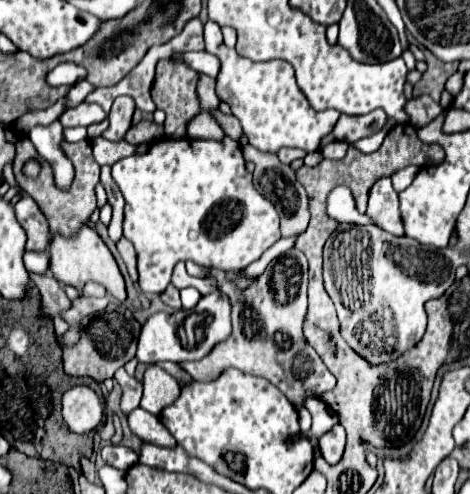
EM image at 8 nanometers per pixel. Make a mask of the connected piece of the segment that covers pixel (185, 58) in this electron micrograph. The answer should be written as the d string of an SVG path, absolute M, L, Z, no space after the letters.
M201 51L201 52L186 52L186 53L177 53L172 56L172 58L180 58L182 62L186 62L192 70L200 72L200 74L206 74L210 78L216 80L218 72L220 72L220 60L212 54Z

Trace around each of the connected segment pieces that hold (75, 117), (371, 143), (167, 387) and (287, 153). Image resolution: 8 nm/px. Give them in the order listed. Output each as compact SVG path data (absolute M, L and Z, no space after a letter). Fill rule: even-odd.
M82 102L80 106L72 108L72 110L66 110L60 118L62 126L90 126L94 122L100 122L106 118L106 112L98 106L98 104L88 104L88 102Z
M388 118L388 120L386 120L386 124L382 126L382 130L378 130L376 134L370 134L370 136L366 136L366 138L362 138L362 140L352 142L352 146L354 146L354 148L358 148L358 150L360 150L360 152L364 152L364 154L378 150L378 148L380 148L380 144L382 144L382 140L386 138L386 134L390 132L390 128L392 128L394 124L396 124L396 120L394 120L394 118Z
M150 364L144 372L144 394L140 408L150 414L160 414L166 404L172 404L172 398L178 396L178 382L158 364Z
M282 148L276 156L278 156L278 160L280 160L282 164L290 164L290 162L296 160L296 158L304 158L306 152L302 152L302 150L298 150L298 148Z

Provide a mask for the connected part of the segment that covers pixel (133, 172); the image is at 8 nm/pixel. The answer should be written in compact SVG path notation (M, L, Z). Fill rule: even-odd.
M228 136L220 142L160 138L146 154L118 160L112 166L112 178L126 200L124 236L134 244L138 256L138 284L148 294L160 294L168 286L172 268L180 260L194 260L206 268L244 270L280 238L280 218L274 204L256 192L252 174L244 166L240 144Z

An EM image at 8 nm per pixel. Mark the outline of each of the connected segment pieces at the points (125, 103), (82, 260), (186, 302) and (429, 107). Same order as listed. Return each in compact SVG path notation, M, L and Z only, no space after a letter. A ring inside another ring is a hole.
M118 96L114 100L114 106L108 114L110 126L102 132L102 138L106 140L122 140L122 136L128 132L132 124L132 114L134 114L134 100L132 96Z
M82 226L74 236L68 236L68 238L64 238L60 234L52 234L48 250L50 250L50 272L54 274L54 278L60 284L70 284L70 286L82 290L86 282L94 280L94 282L102 284L108 290L108 294L112 294L120 302L126 300L124 278L122 278L122 274L118 270L118 264L116 264L112 252L102 242L102 238L96 234L94 228L90 228L90 226L84 228Z
M184 288L184 290L180 290L180 296L182 296L182 308L184 308L184 310L194 308L194 304L198 304L198 300L200 300L200 292L194 290L194 288Z
M420 94L420 96L414 96L412 100L406 100L404 112L410 116L410 122L414 126L422 126L422 124L430 122L434 116L438 116L442 112L442 108L428 94Z

